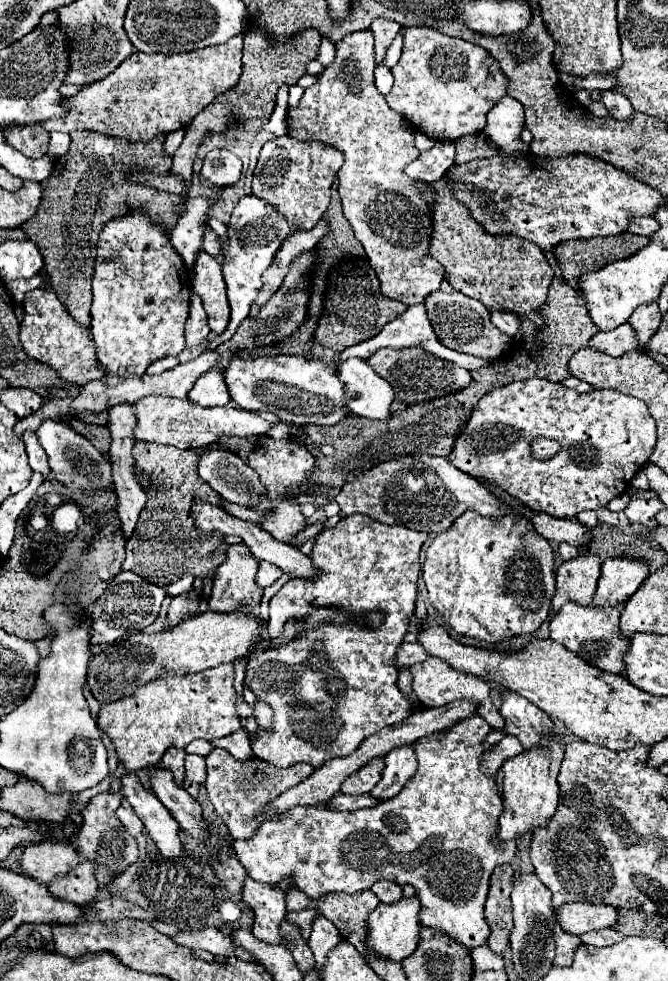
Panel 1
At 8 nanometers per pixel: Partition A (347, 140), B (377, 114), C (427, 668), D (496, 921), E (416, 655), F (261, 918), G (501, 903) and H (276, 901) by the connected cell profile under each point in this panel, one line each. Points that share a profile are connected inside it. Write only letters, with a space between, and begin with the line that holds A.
A B
C
D G
E
F H

